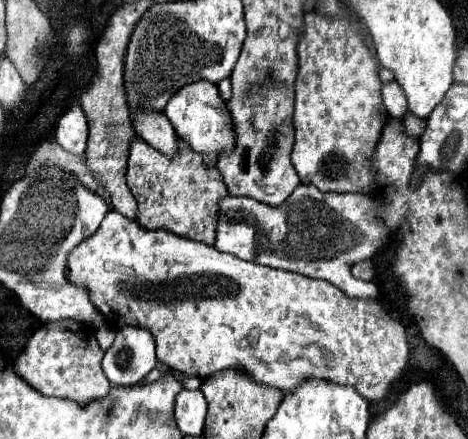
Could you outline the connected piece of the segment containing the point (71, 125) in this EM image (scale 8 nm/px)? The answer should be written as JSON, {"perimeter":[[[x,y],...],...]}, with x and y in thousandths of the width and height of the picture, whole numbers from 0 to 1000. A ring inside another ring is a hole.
{"perimeter":[[[160,235],[122,280],[118,321],[156,353],[177,353],[186,330],[186,271],[177,248]]]}

